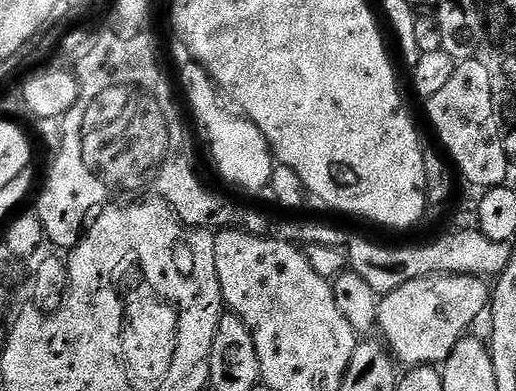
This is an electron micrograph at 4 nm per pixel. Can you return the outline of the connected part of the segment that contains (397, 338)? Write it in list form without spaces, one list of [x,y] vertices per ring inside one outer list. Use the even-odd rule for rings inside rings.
[[[425,276],[412,282],[404,282],[396,290],[385,293],[378,301],[377,331],[382,331],[381,339],[388,345],[399,365],[417,366],[428,364],[441,365],[452,354],[456,342],[471,331],[478,319],[483,319],[489,309],[491,285],[481,276]]]

